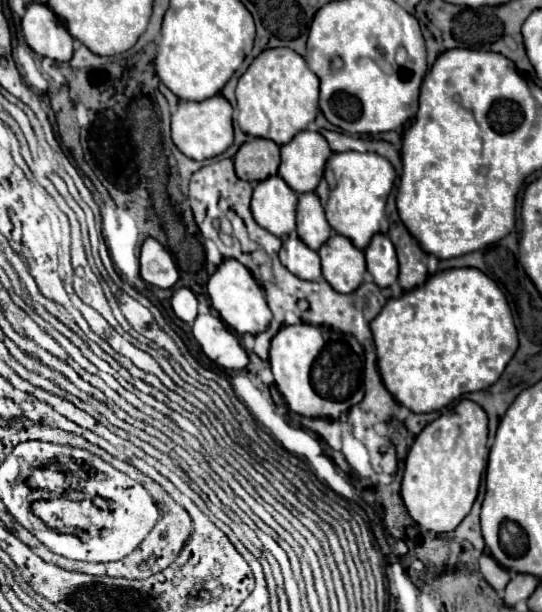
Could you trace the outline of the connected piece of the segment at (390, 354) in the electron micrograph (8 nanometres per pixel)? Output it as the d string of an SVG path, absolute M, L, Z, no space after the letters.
M449 268L429 276L423 286L389 300L371 322L371 330L385 388L397 402L417 414L442 410L463 394L495 384L519 345L505 294L477 268Z

